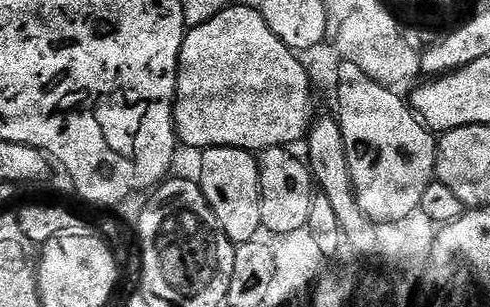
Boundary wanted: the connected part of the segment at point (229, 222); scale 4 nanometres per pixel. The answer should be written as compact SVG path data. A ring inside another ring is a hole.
M215 147L204 150L201 157L199 184L207 203L215 211L223 231L235 243L249 243L257 232L262 232L261 223L261 166L258 158L247 149Z

